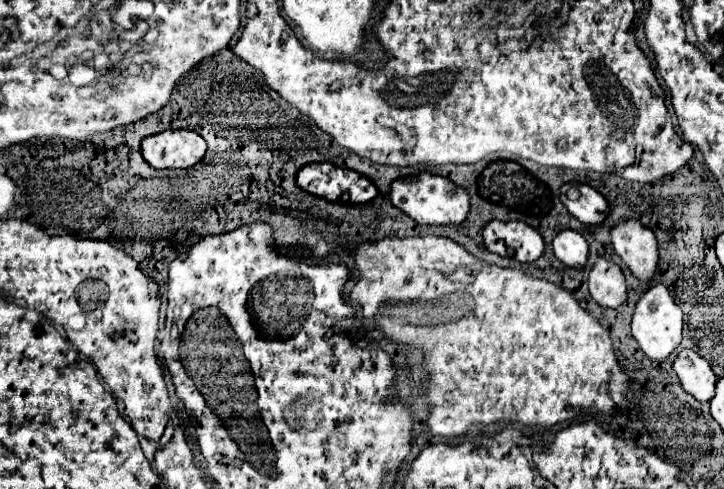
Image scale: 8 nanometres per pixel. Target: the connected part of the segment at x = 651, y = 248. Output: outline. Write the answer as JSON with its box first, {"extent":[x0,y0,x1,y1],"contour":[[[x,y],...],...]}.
{"extent":[611,220,659,282],"contour":[[[635,220],[623,222],[611,230],[611,242],[617,256],[627,264],[633,276],[649,282],[657,272],[659,250],[655,234]]]}

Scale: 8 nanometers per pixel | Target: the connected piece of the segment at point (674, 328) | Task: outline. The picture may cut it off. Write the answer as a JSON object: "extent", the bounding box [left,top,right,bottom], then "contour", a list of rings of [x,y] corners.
{"extent":[631,282,683,360],"contour":[[[657,282],[653,284],[653,288],[645,290],[641,300],[637,302],[633,322],[631,322],[633,338],[637,340],[645,356],[651,360],[665,360],[679,346],[681,328],[683,328],[683,314],[681,314],[681,308],[673,302],[667,286],[663,282]]]}

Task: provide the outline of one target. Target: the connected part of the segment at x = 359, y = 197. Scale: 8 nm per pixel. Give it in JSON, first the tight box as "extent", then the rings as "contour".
{"extent":[297,162,379,204],"contour":[[[329,162],[307,164],[297,174],[297,184],[315,196],[339,204],[361,204],[373,200],[379,190],[363,174],[347,168],[337,168]]]}

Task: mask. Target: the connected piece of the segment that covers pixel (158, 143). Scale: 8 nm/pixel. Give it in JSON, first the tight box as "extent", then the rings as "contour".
{"extent":[141,130,205,168],"contour":[[[165,130],[141,142],[143,158],[153,168],[191,168],[205,150],[205,140],[193,130]]]}

